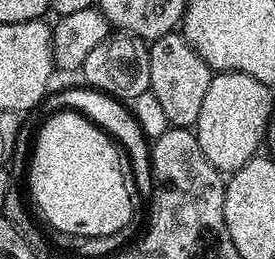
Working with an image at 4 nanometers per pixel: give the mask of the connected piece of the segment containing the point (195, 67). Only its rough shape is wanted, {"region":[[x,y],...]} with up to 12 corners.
{"region":[[178,31],[149,44],[149,91],[194,129],[213,69]]}

